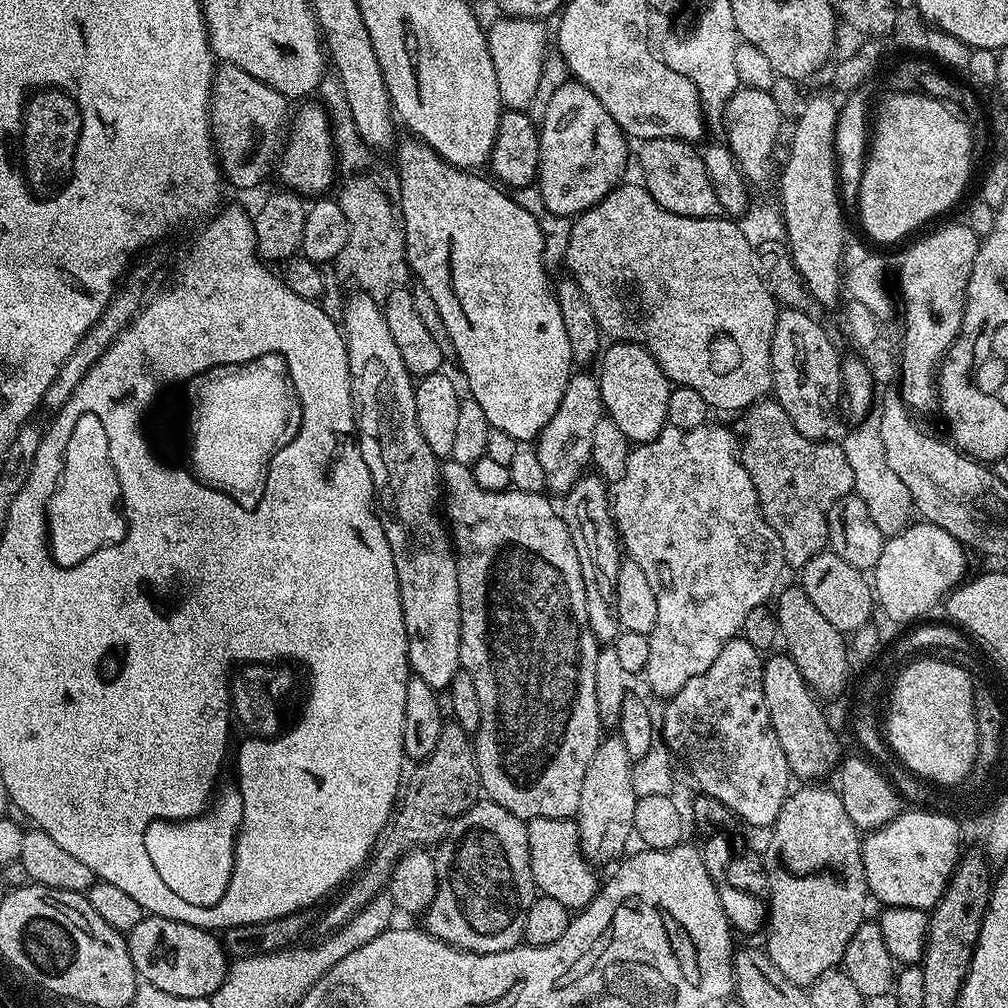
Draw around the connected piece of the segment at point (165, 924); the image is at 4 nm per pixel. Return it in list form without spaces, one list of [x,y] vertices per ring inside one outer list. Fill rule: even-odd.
[[[148,914],[142,922],[138,922],[138,926],[134,926],[132,932],[127,933],[126,939],[139,979],[145,984],[159,986],[170,994],[178,994],[178,998],[210,998],[216,993],[218,986],[222,986],[228,973],[230,957],[215,931]]]

